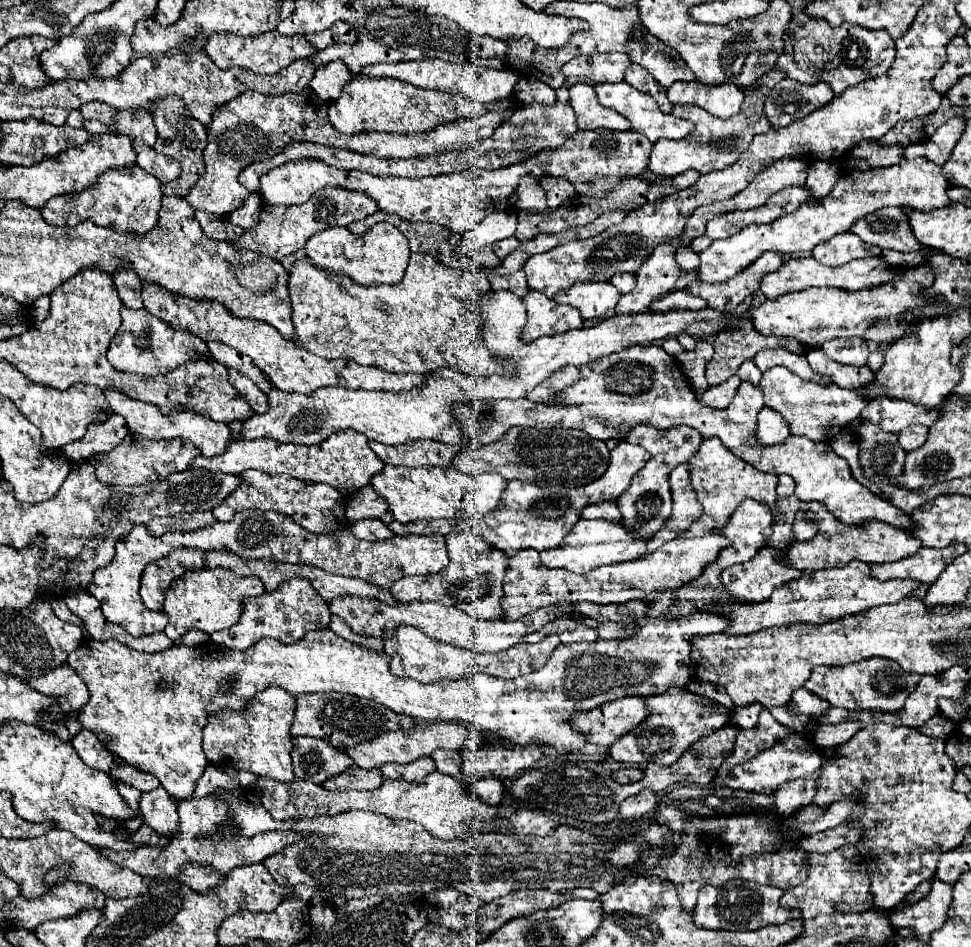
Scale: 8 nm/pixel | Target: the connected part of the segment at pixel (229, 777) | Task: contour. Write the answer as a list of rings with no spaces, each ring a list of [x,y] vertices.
[[[208,764],[206,772],[198,780],[198,786],[194,790],[194,798],[202,798],[204,794],[210,794],[210,790],[222,788],[222,790],[236,790],[236,788],[250,788],[260,776],[252,772],[244,772],[230,766],[214,766]]]

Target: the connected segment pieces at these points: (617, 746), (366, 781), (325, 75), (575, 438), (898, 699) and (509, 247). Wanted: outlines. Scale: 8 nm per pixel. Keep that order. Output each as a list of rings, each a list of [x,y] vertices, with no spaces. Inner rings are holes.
[[[670,688],[670,694],[646,698],[650,716],[638,724],[630,734],[624,734],[610,748],[610,756],[620,764],[648,764],[658,762],[670,766],[682,756],[688,746],[702,740],[706,734],[720,730],[730,722],[730,710],[712,702],[710,698],[688,692],[686,688]]]
[[[350,766],[350,770],[328,778],[322,788],[336,792],[336,790],[376,790],[382,784],[382,774],[378,768],[362,770],[360,766]]]
[[[332,62],[328,64],[326,68],[318,68],[312,82],[310,82],[310,88],[326,102],[332,102],[334,98],[340,96],[342,88],[352,80],[352,74],[350,70],[346,70],[344,62]]]
[[[512,428],[504,440],[480,446],[476,450],[460,452],[454,458],[454,468],[466,474],[496,472],[506,480],[534,482],[538,486],[566,486],[576,488],[598,480],[610,462],[610,450],[604,442],[590,438],[582,430],[536,430],[536,428]]]
[[[866,658],[862,662],[854,662],[846,666],[816,666],[804,688],[838,708],[846,708],[846,710],[878,708],[884,712],[894,712],[904,706],[906,698],[910,696],[910,692],[918,682],[920,682],[918,674],[904,672],[896,662],[890,662],[888,658]]]
[[[510,236],[510,238],[506,238],[506,240],[496,242],[496,244],[494,244],[494,252],[496,252],[496,256],[502,260],[502,258],[506,258],[516,246],[518,246],[518,238]]]

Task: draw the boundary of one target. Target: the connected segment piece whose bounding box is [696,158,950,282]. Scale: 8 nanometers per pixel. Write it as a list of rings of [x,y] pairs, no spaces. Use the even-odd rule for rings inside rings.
[[[914,158],[914,160],[904,160],[898,166],[882,168],[882,170],[852,170],[848,174],[842,174],[840,180],[836,182],[834,190],[820,198],[820,200],[810,200],[804,202],[794,214],[784,214],[778,218],[778,222],[772,224],[752,224],[742,228],[738,234],[724,238],[724,240],[714,240],[710,248],[706,248],[700,254],[700,266],[696,278],[700,282],[724,282],[732,276],[736,276],[740,270],[750,266],[754,260],[758,260],[764,252],[778,252],[782,256],[786,254],[798,254],[798,252],[810,252],[818,242],[828,240],[836,234],[848,232],[850,226],[862,218],[868,216],[884,206],[904,206],[908,204],[914,210],[936,210],[948,204],[946,196],[948,184],[944,180],[944,174],[940,166],[926,158]]]

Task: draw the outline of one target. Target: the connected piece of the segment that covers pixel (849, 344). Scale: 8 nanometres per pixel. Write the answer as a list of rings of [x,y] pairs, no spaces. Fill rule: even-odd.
[[[834,338],[834,340],[824,342],[822,350],[834,362],[850,364],[850,366],[864,366],[870,356],[870,348],[866,340],[862,338]]]

